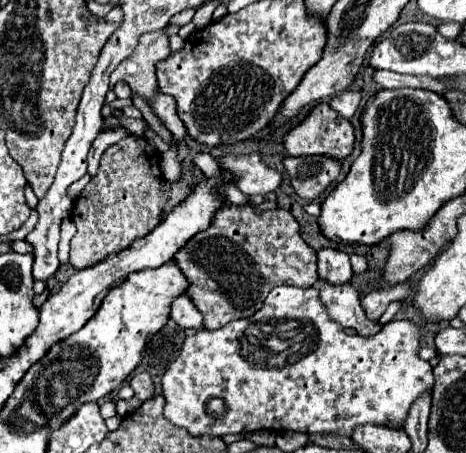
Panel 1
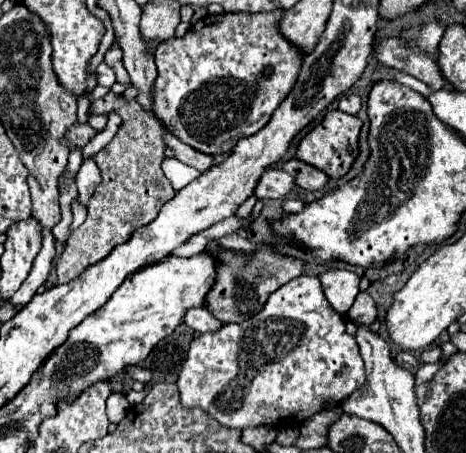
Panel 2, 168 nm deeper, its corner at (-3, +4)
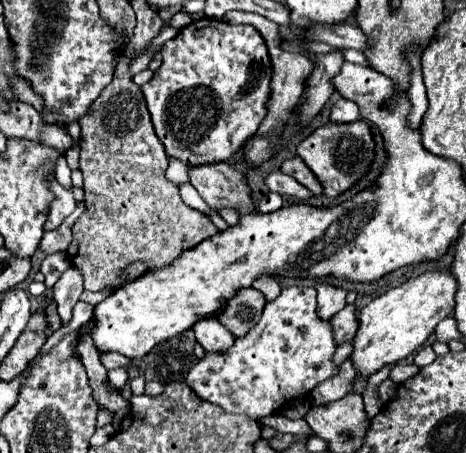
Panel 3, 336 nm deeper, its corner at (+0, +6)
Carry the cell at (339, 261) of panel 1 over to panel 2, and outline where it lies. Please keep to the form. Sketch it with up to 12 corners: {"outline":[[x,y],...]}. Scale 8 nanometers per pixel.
{"outline":[[331,268],[319,274],[329,304],[345,314],[359,294],[359,276]]}

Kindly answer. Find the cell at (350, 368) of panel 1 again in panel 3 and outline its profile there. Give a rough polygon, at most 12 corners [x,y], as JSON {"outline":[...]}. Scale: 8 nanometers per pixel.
{"outline":[[290,286],[186,384],[254,420],[334,376],[316,290]]}

